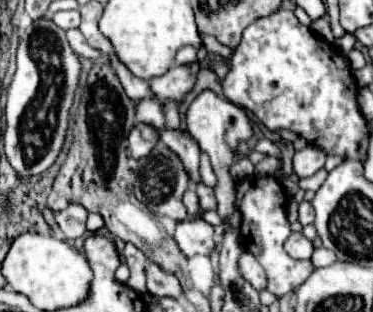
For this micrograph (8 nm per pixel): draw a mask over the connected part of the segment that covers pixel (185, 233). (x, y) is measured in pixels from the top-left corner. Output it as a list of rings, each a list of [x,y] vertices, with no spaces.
[[[202,218],[178,222],[174,240],[188,258],[196,254],[210,254],[214,250],[214,230]]]

